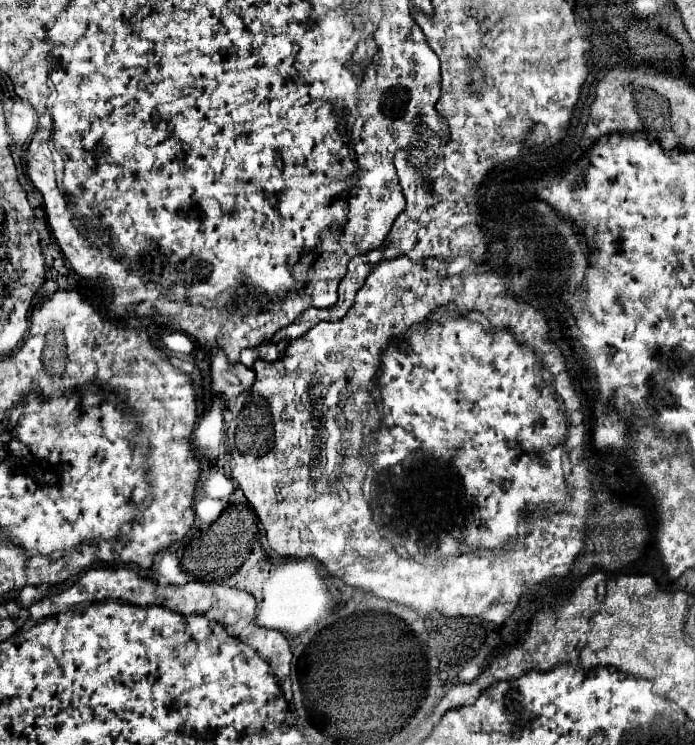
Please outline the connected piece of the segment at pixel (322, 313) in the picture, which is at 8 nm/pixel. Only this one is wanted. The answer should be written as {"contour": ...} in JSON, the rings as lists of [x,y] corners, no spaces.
{"contour":[[[369,256],[353,260],[353,266],[351,266],[353,272],[349,272],[339,284],[339,300],[337,300],[337,304],[333,308],[327,308],[327,310],[311,310],[311,314],[305,316],[303,324],[309,322],[309,328],[311,328],[319,320],[331,320],[333,322],[333,320],[343,318],[343,314],[347,314],[347,310],[353,304],[355,292],[359,290],[359,286],[363,284],[363,280],[365,280],[365,276],[369,274],[371,268],[373,268],[373,262],[369,262]]]}

